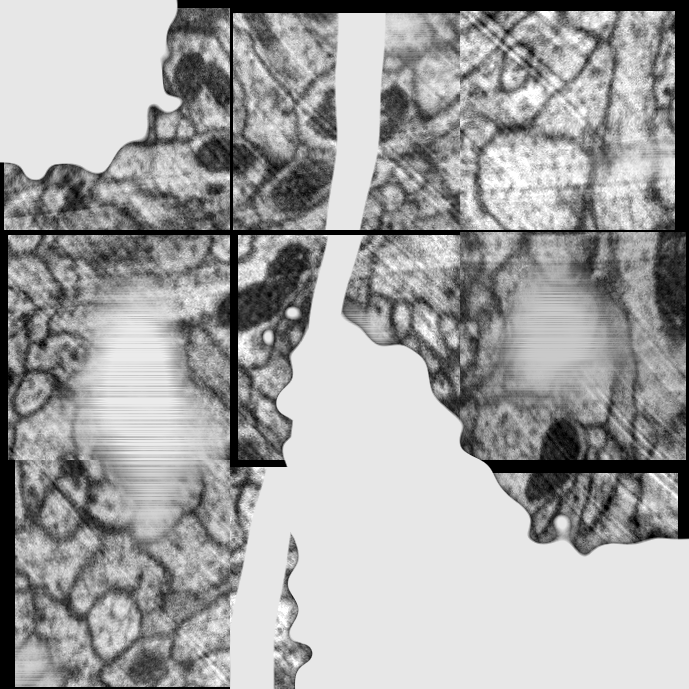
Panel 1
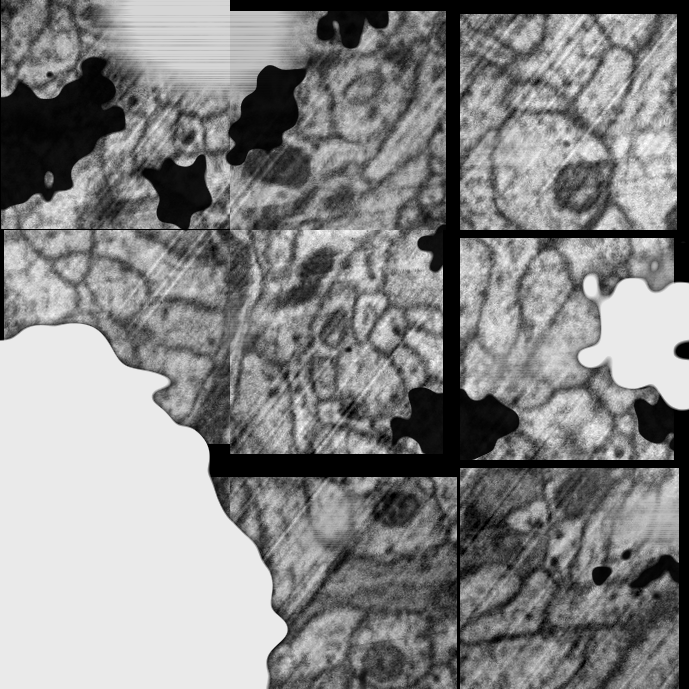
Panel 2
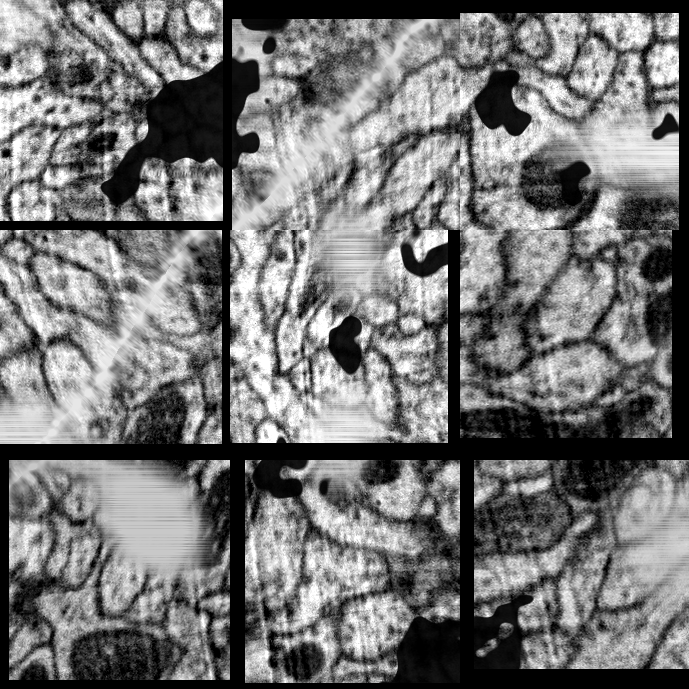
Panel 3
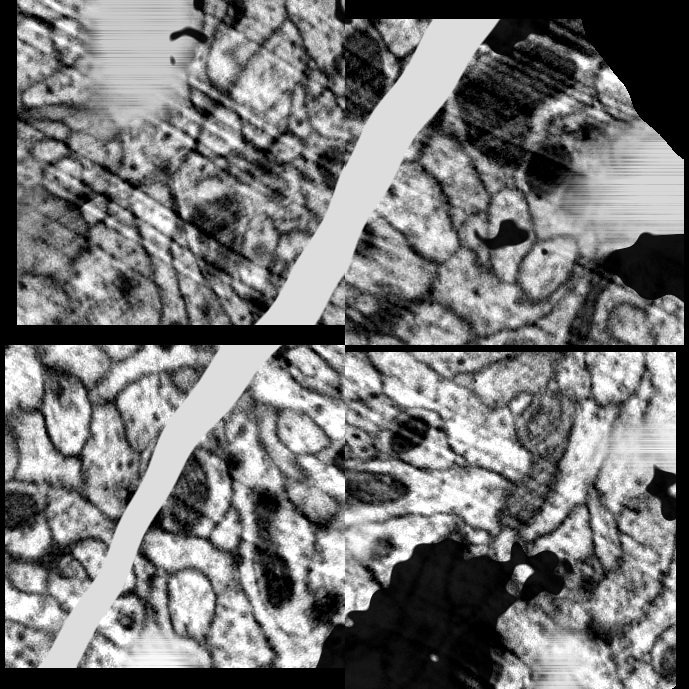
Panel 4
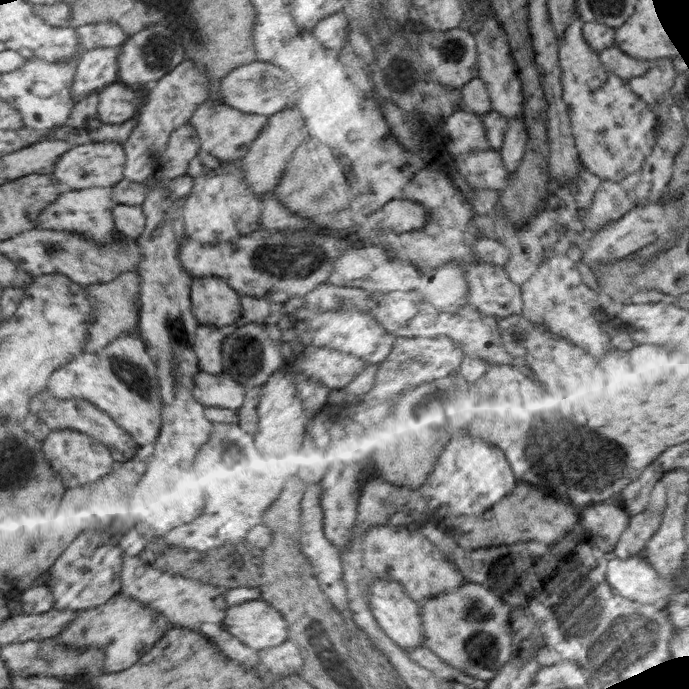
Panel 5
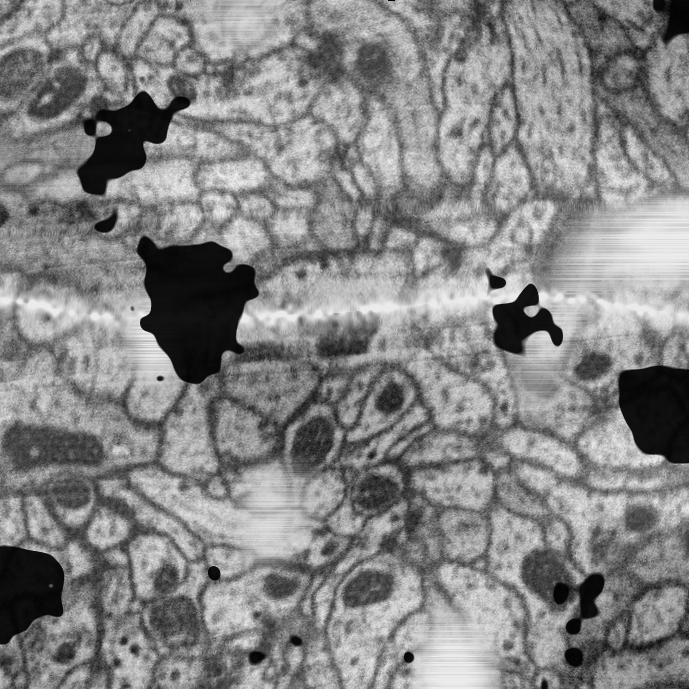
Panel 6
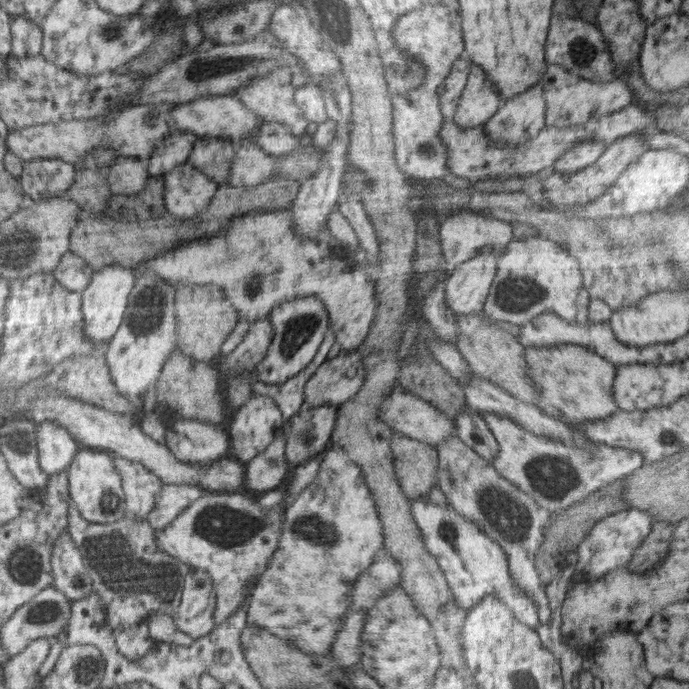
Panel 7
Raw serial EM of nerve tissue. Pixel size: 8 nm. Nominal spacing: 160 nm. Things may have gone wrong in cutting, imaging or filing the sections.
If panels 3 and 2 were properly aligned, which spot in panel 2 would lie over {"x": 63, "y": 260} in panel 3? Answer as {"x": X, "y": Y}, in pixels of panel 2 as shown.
{"x": 132, "y": 270}

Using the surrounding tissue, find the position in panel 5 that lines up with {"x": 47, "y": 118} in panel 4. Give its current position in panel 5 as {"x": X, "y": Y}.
{"x": 535, "y": 117}

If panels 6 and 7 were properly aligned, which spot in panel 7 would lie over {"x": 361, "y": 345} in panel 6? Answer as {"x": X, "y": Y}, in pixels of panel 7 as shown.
{"x": 285, "y": 281}

